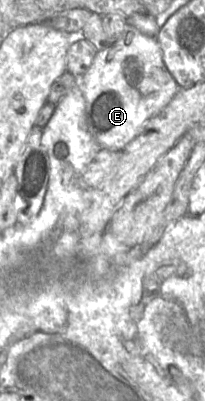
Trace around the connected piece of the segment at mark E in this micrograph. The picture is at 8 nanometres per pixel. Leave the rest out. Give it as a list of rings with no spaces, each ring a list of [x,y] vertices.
[[[127,18],[119,39],[97,51],[91,66],[79,78],[79,85],[86,101],[86,120],[91,136],[101,149],[118,152],[138,136],[146,122],[162,111],[179,91],[179,86],[163,62],[157,38],[142,34]]]

